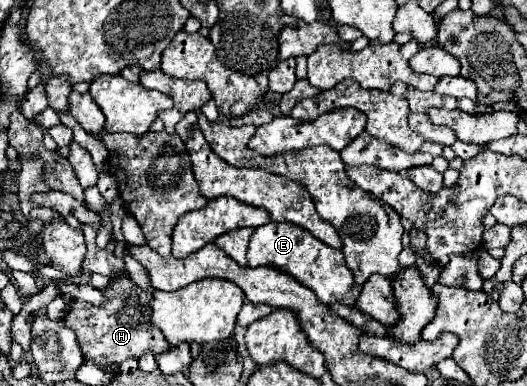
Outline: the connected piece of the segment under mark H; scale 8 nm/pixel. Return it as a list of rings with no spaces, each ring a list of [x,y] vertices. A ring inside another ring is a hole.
[[[126,271],[126,277],[110,277],[110,285],[106,287],[106,305],[86,305],[86,301],[74,301],[70,313],[64,317],[64,323],[74,329],[84,359],[92,359],[100,367],[106,367],[110,363],[122,363],[128,357],[138,359],[146,353],[158,355],[170,349],[162,331],[158,331],[150,321],[150,297],[152,295],[140,289]]]

